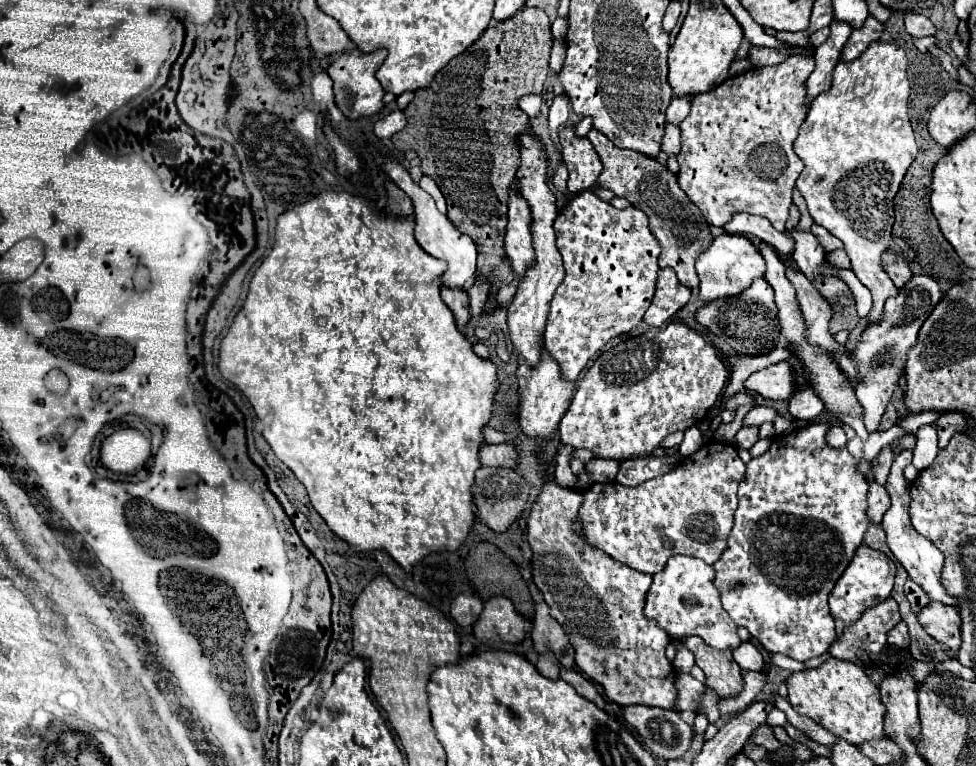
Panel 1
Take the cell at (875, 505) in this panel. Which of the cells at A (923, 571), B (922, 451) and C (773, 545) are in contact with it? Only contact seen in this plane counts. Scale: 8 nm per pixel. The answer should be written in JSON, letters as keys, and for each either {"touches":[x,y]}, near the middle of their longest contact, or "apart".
{"A":{"touches":[890,503]},"B":"apart","C":{"touches":[866,503]}}

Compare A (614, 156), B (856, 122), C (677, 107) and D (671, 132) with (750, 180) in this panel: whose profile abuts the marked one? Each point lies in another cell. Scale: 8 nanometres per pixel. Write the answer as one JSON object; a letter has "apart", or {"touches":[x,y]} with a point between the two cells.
{"A":{"touches":[692,201]},"B":{"touches":[794,148]},"C":{"touches":[688,112]},"D":{"touches":[680,140]}}

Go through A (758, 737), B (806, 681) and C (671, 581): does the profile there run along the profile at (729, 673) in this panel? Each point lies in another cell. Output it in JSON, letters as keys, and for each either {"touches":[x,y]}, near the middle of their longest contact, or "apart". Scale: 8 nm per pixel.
{"A":"apart","B":"apart","C":{"touches":[705,642]}}

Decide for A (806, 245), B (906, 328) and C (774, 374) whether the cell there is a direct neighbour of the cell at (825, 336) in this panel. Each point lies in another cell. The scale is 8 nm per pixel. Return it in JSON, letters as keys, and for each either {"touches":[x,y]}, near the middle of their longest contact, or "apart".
{"A":{"touches":[804,273]},"B":{"touches":[838,352]},"C":"apart"}

